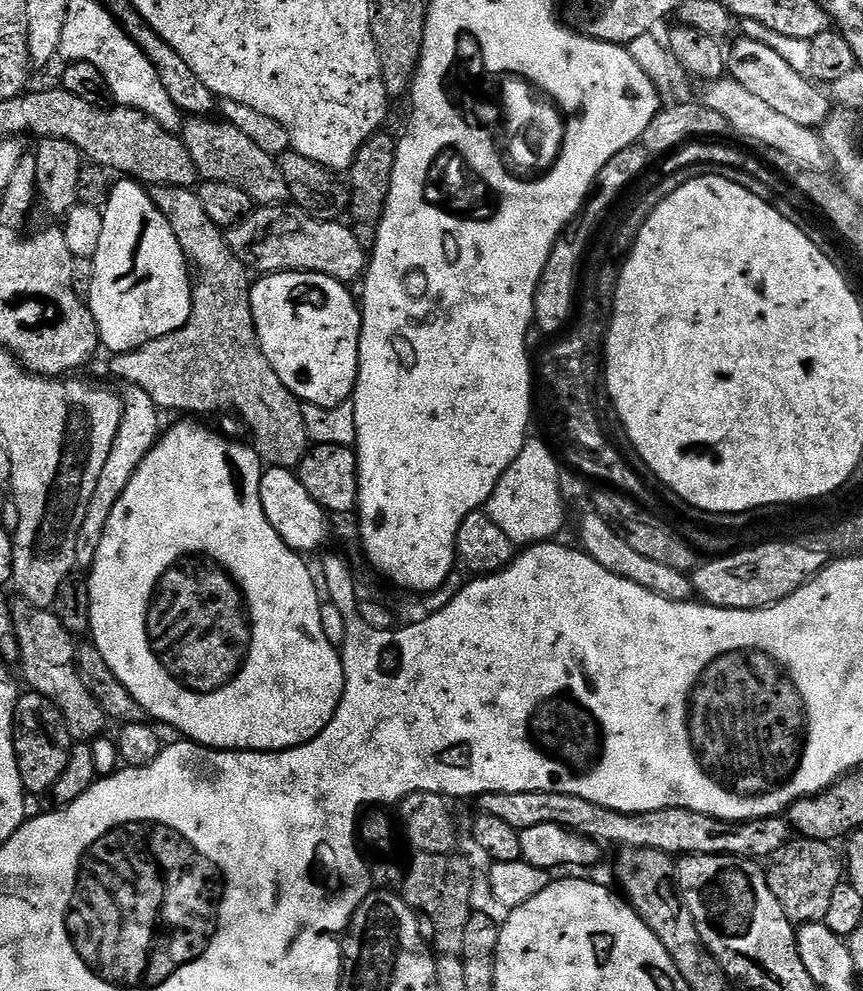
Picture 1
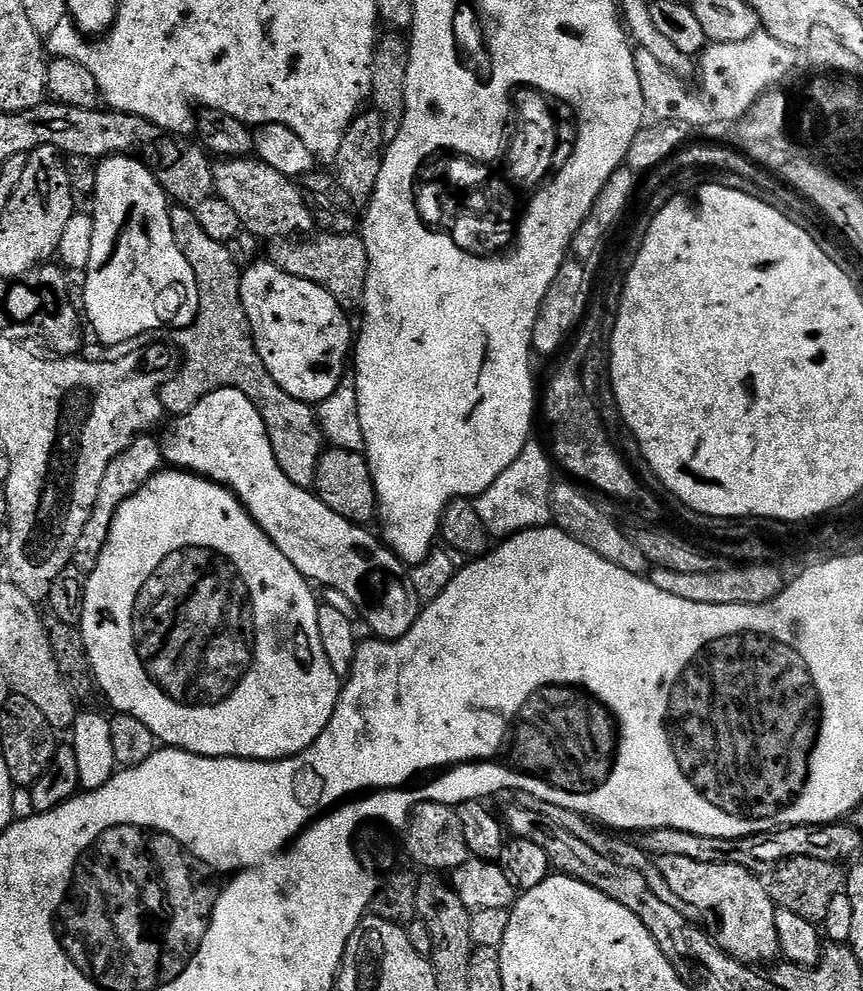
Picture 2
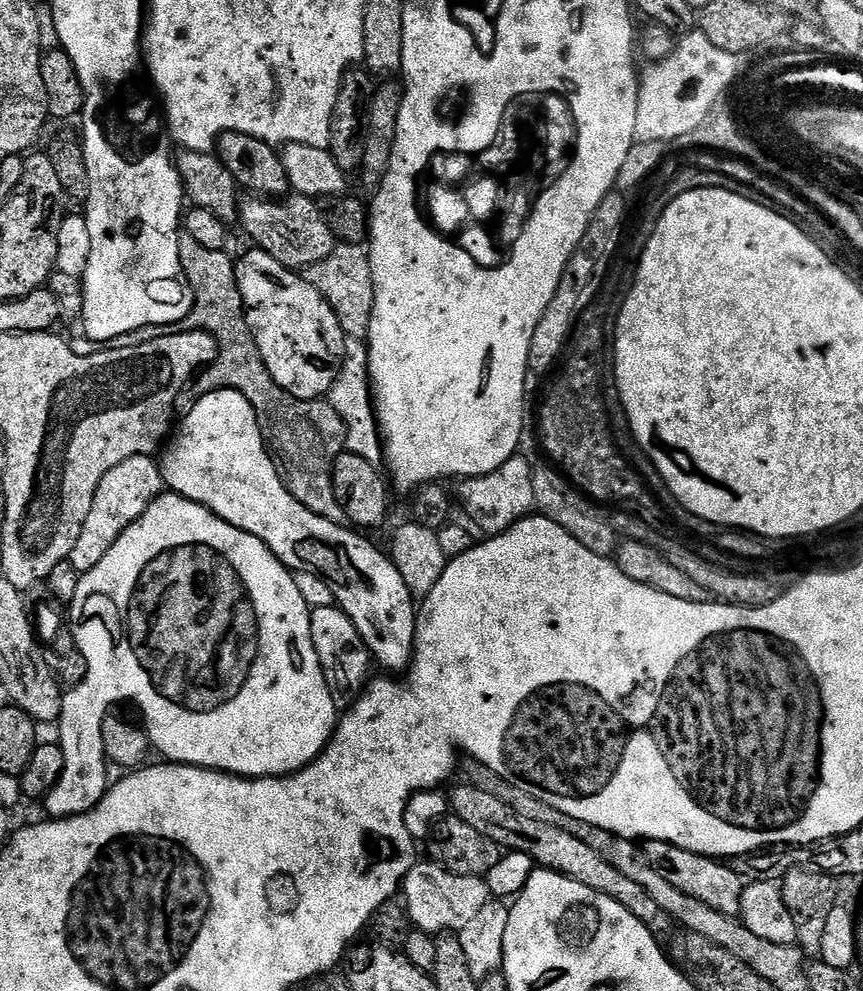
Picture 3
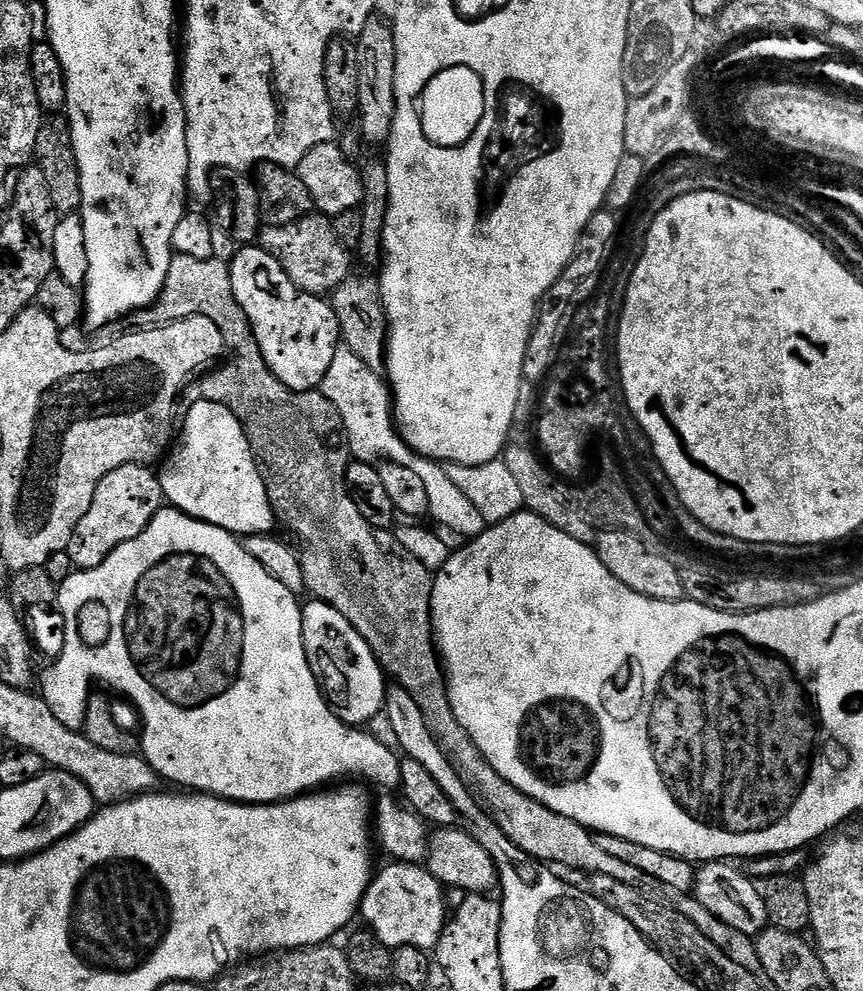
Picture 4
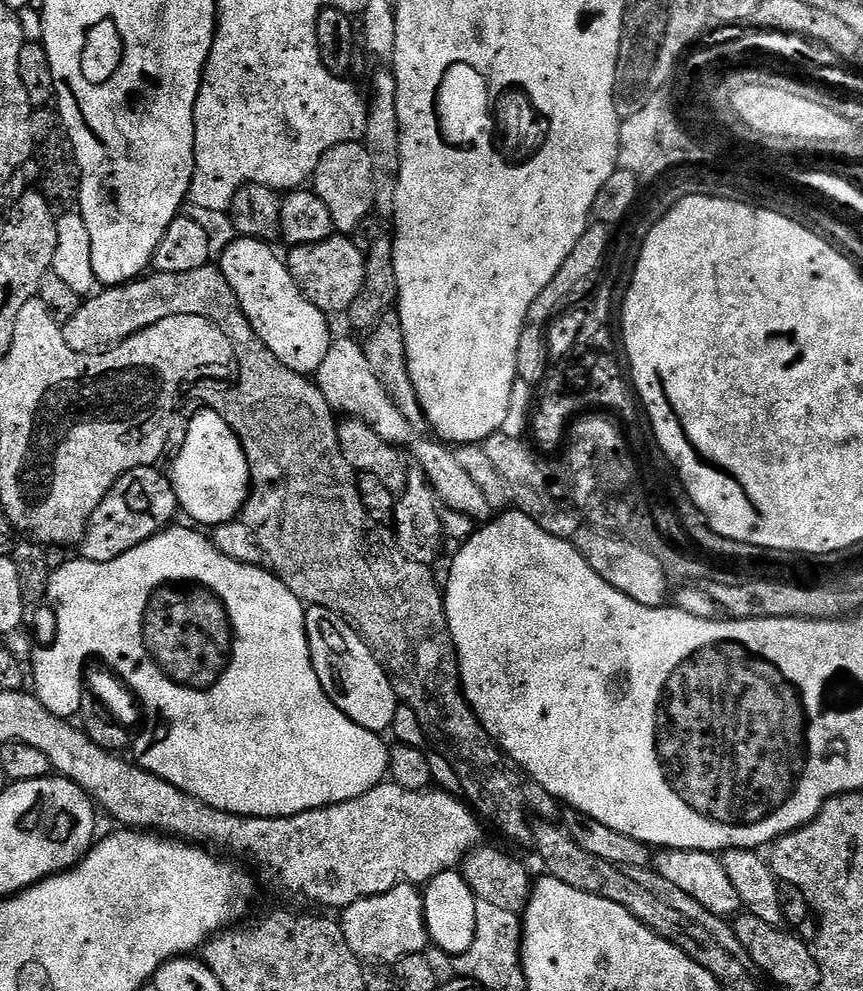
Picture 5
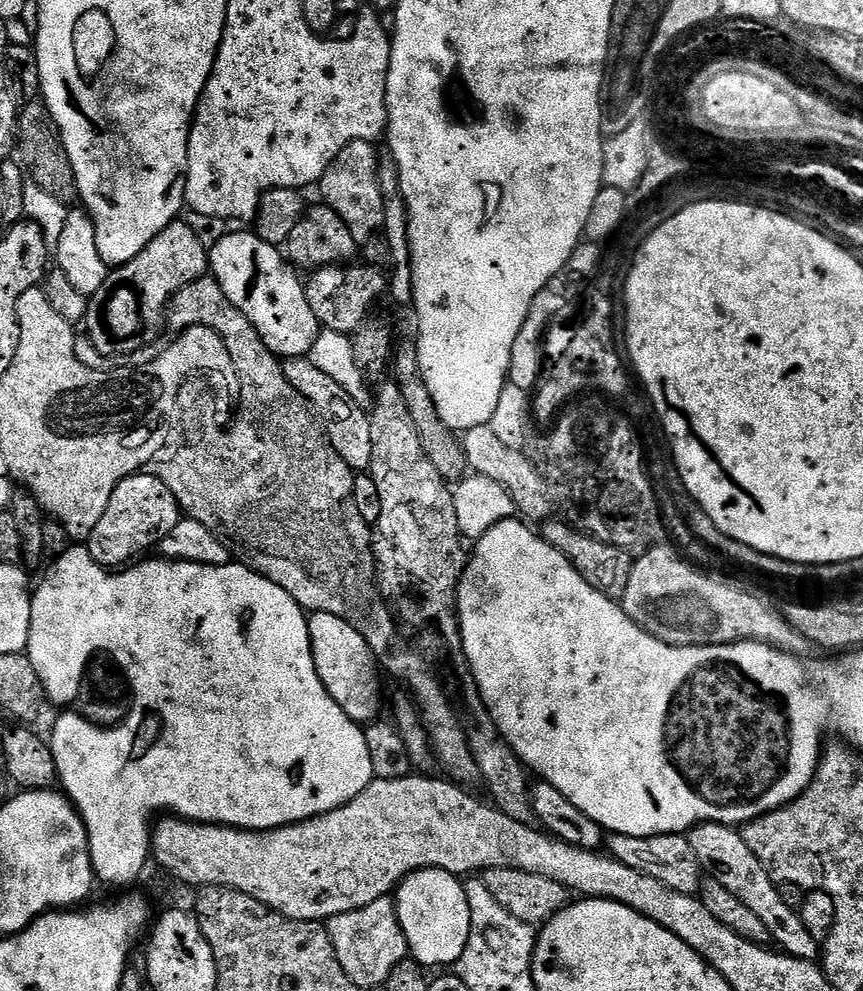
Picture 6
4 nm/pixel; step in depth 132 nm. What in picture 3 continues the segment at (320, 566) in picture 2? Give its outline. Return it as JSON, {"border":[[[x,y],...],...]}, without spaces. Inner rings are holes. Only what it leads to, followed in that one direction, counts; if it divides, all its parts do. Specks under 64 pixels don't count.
{"border":[[[223,388],[199,397],[191,411],[185,413],[181,420],[184,421],[181,424],[179,421],[174,435],[163,447],[162,458],[160,456],[158,460],[165,489],[210,509],[218,518],[230,522],[230,526],[238,526],[238,530],[254,534],[254,538],[261,540],[293,573],[309,572],[322,577],[330,586],[339,611],[358,630],[362,642],[368,647],[371,659],[375,663],[377,660],[388,671],[385,673],[407,673],[412,654],[416,651],[418,604],[391,555],[385,549],[383,552],[378,545],[371,544],[364,537],[367,535],[344,524],[335,524],[333,520],[322,518],[314,514],[314,510],[306,510],[306,506],[302,506],[302,502],[298,502],[298,498],[294,498],[294,494],[286,490],[268,454],[268,448],[264,445],[258,418],[250,402],[246,402],[246,398],[238,394],[238,390]]]}

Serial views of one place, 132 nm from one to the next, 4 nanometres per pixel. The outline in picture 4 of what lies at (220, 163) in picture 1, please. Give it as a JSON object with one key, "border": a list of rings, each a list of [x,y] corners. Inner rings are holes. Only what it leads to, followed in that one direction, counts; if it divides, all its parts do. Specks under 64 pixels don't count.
{"border":[[[323,214],[307,216],[290,226],[274,226],[273,224],[268,224],[261,231],[258,244],[259,247],[265,248],[271,256],[278,258],[278,262],[284,267],[286,274],[295,282],[296,287],[301,292],[308,292],[311,296],[327,297],[329,294],[335,292],[336,287],[343,280],[348,279],[350,273],[353,271],[352,260],[348,257],[351,256],[349,249],[345,248],[343,242],[338,238],[333,217]]]}

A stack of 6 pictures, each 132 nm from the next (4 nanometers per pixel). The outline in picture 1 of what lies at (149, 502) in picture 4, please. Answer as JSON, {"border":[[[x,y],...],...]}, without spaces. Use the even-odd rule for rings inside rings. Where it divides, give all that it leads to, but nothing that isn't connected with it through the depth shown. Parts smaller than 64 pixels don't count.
{"border":[[[128,384],[125,389],[122,392],[124,413],[118,426],[118,434],[114,438],[114,446],[110,450],[110,458],[106,458],[106,466],[102,466],[102,478],[98,478],[98,487],[94,490],[90,506],[86,506],[86,518],[79,520],[76,529],[76,568],[80,570],[91,569],[98,546],[102,542],[102,534],[106,530],[106,522],[110,522],[110,514],[114,514],[114,506],[118,498],[122,498],[122,490],[130,486],[134,470],[142,466],[146,454],[150,454],[150,450],[162,435],[162,412],[157,408],[154,398],[150,398],[146,390],[133,384]]]}

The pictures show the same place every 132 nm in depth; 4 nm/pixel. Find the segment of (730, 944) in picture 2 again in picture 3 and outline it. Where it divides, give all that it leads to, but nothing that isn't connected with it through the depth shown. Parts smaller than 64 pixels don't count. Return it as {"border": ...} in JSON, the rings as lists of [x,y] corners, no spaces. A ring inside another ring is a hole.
{"border":[[[661,840],[643,841],[642,851],[650,866],[654,866],[654,870],[658,870],[658,874],[662,874],[662,878],[666,878],[670,886],[678,886],[682,894],[690,894],[690,898],[698,898],[698,902],[706,902],[706,906],[727,916],[736,916],[739,913],[740,899],[746,884],[735,867],[728,865],[727,868],[724,865],[727,863],[719,859],[694,854],[690,850],[682,850],[670,842]]]}

